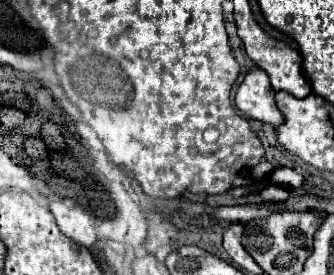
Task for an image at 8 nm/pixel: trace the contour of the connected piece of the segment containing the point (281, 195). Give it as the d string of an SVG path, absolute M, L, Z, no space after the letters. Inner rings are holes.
M270 183L270 185L266 185L262 191L258 191L258 195L260 195L262 199L274 203L274 201L288 201L290 195L292 195L292 191L286 189L286 187L280 187L280 185Z

